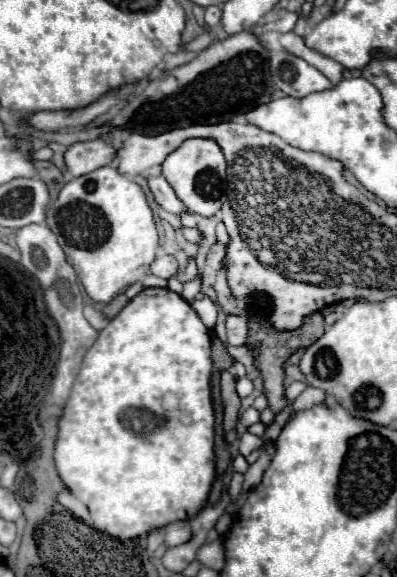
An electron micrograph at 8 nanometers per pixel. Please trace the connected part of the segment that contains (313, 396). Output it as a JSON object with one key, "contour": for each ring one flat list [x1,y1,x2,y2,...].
{"contour":[[308,386,308,388,306,388,306,390,304,390,304,392,302,392,294,402,292,402,292,416,294,416,296,412,308,410,308,408,320,404,322,400,328,400,328,396,326,396,322,390]]}

